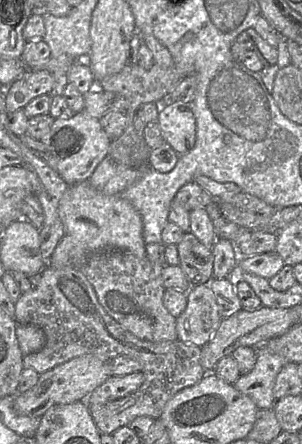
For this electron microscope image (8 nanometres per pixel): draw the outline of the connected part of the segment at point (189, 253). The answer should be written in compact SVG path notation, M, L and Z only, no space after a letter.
M185 232L177 244L180 264L192 285L208 284L213 276L212 248L203 245L194 234Z

